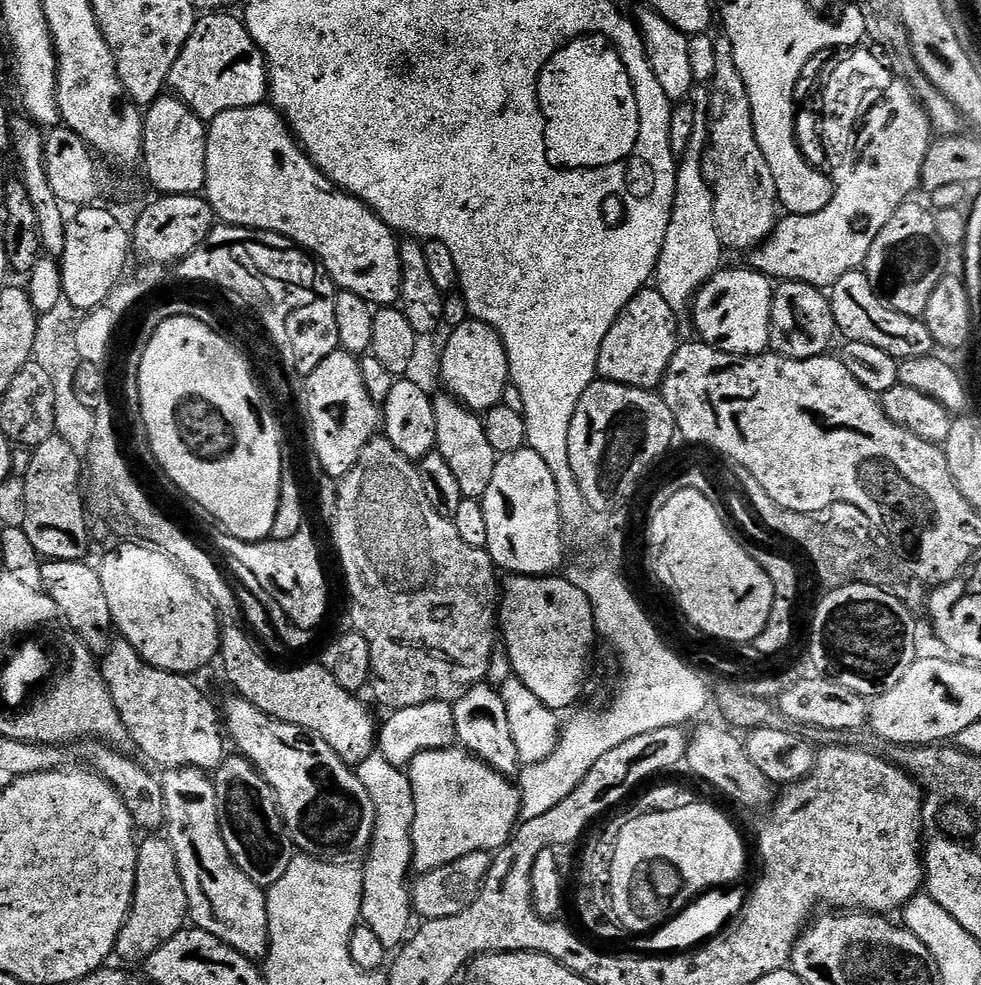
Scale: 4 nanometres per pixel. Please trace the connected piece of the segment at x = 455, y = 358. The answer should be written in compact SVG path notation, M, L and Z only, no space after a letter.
M471 318L447 334L448 341L445 342L444 353L440 356L440 376L448 387L445 389L473 412L489 412L495 404L501 403L503 391L510 383L508 355L500 335L490 325Z

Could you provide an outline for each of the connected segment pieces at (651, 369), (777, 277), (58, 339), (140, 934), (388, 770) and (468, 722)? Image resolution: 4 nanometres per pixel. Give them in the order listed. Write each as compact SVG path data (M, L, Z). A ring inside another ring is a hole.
M648 286L645 287L643 292L637 294L622 310L622 314L614 322L614 326L610 326L610 334L606 334L606 338L600 347L596 371L599 379L602 380L609 380L615 384L634 386L635 388L656 390L664 383L664 375L674 358L677 347L676 314L670 308L665 298L662 298L662 294L656 291L655 287Z
M900 78L893 79L880 98L876 105L873 103L867 109L863 117L862 127L855 137L855 164L835 181L832 200L825 208L818 210L818 214L785 215L777 223L772 235L760 247L751 249L750 264L755 271L776 282L801 280L815 288L831 289L838 278L842 278L842 274L855 272L863 265L870 254L870 246L874 246L874 238L882 234L882 226L886 226L886 222L894 218L903 204L909 203L911 196L908 195L915 188L921 187L922 164L926 162L926 154L934 139L930 118L920 105L920 97L909 81L907 84Z
M61 297L53 309L43 312L36 321L33 363L52 373L55 394L55 424L57 435L66 440L79 454L85 455L93 442L95 411L81 402L74 390L73 374L82 363L78 353L77 330L87 313L77 308L68 299Z
M148 834L139 841L136 850L136 881L134 898L126 922L116 939L115 959L125 960L125 965L143 965L174 934L186 927L189 919L186 886L182 886L182 874L178 874L178 858L174 858L174 846L160 834Z
M373 752L366 759L364 759L361 764L357 765L357 776L359 781L362 782L362 786L366 789L366 794L370 797L370 802L374 805L374 814L375 814L375 822L374 822L374 830L372 831L371 842L366 849L365 862L362 863L361 872L363 874L363 900L362 906L360 907L361 921L370 928L374 933L377 934L378 939L384 944L387 950L396 950L399 949L404 941L408 938L412 925L410 926L410 922L412 918L414 919L414 911L413 911L413 902L411 898L411 891L408 885L408 880L406 884L406 878L408 876L408 870L411 871L413 867L412 856L408 853L408 844L412 841L412 827L414 826L414 790L412 789L412 783L410 782L407 773L398 767L394 767L394 765L390 764L386 758L379 752Z
M491 683L475 684L468 688L462 698L453 703L457 741L459 747L471 752L477 759L495 769L504 776L514 778L519 775L522 767L514 734L510 734L510 718L506 718L506 702L502 702L499 687Z

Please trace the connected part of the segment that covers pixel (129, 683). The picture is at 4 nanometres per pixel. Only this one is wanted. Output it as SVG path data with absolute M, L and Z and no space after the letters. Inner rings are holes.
M123 638L113 639L108 652L100 660L100 673L104 676L106 686L110 690L110 698L114 698L114 706L118 706L118 714L130 730L130 738L135 751L145 761L153 760L160 770L169 768L200 768L202 771L211 773L221 762L224 761L226 749L226 732L222 727L222 716L212 705L212 700L195 684L192 676L180 676L176 672L158 670L150 666L126 642Z

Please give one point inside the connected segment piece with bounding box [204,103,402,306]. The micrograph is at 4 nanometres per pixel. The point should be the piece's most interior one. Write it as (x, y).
(257, 175)

